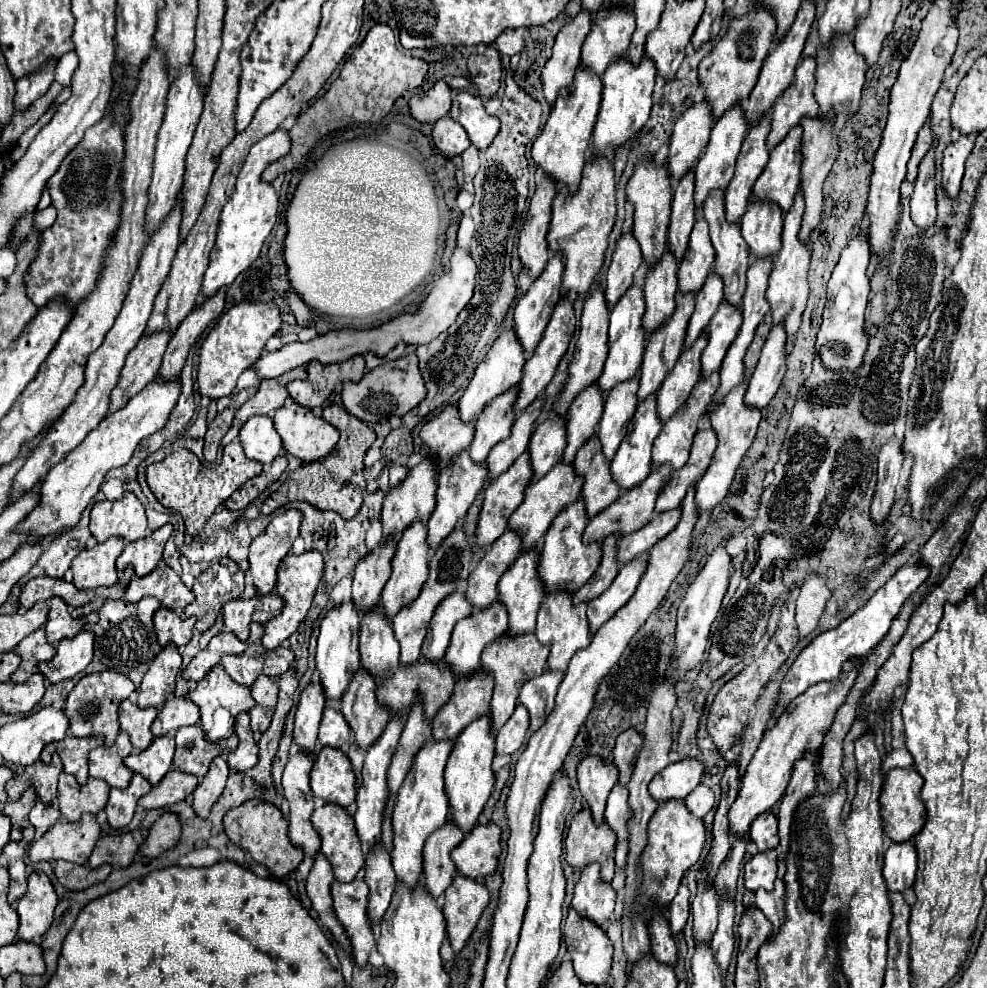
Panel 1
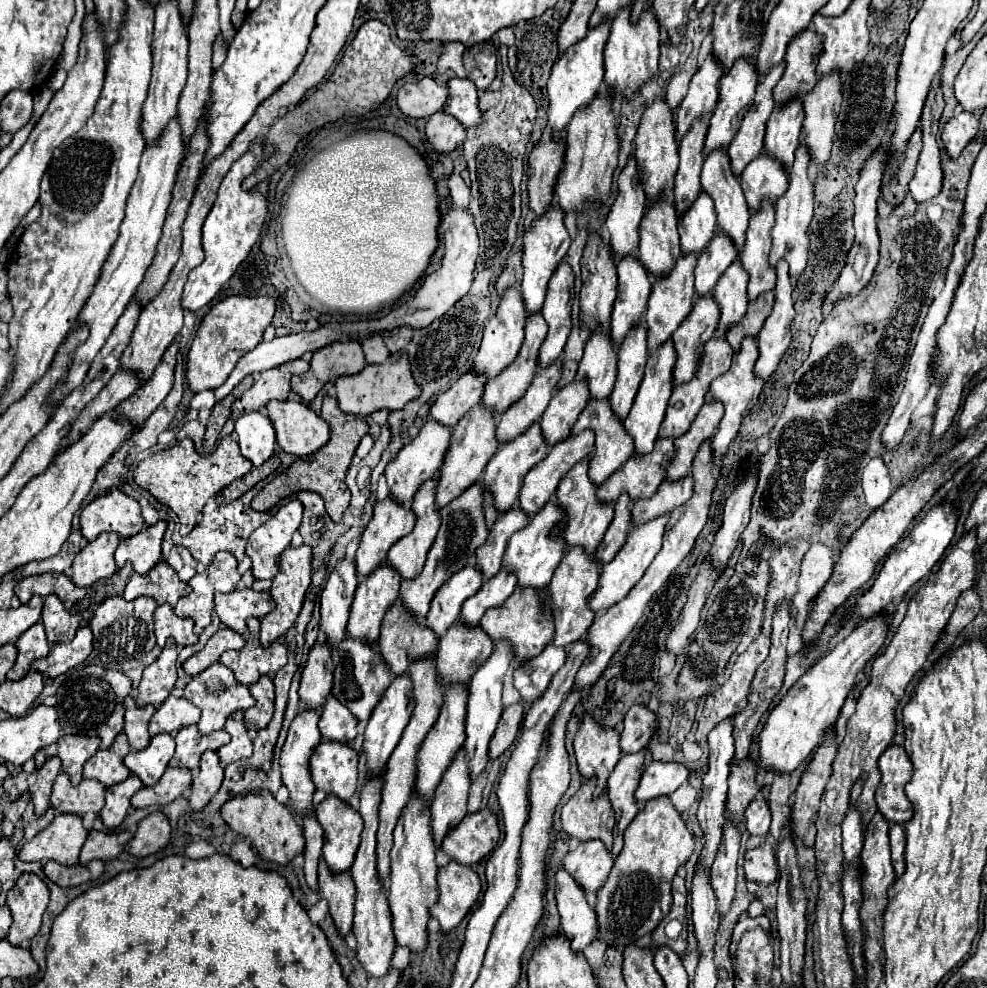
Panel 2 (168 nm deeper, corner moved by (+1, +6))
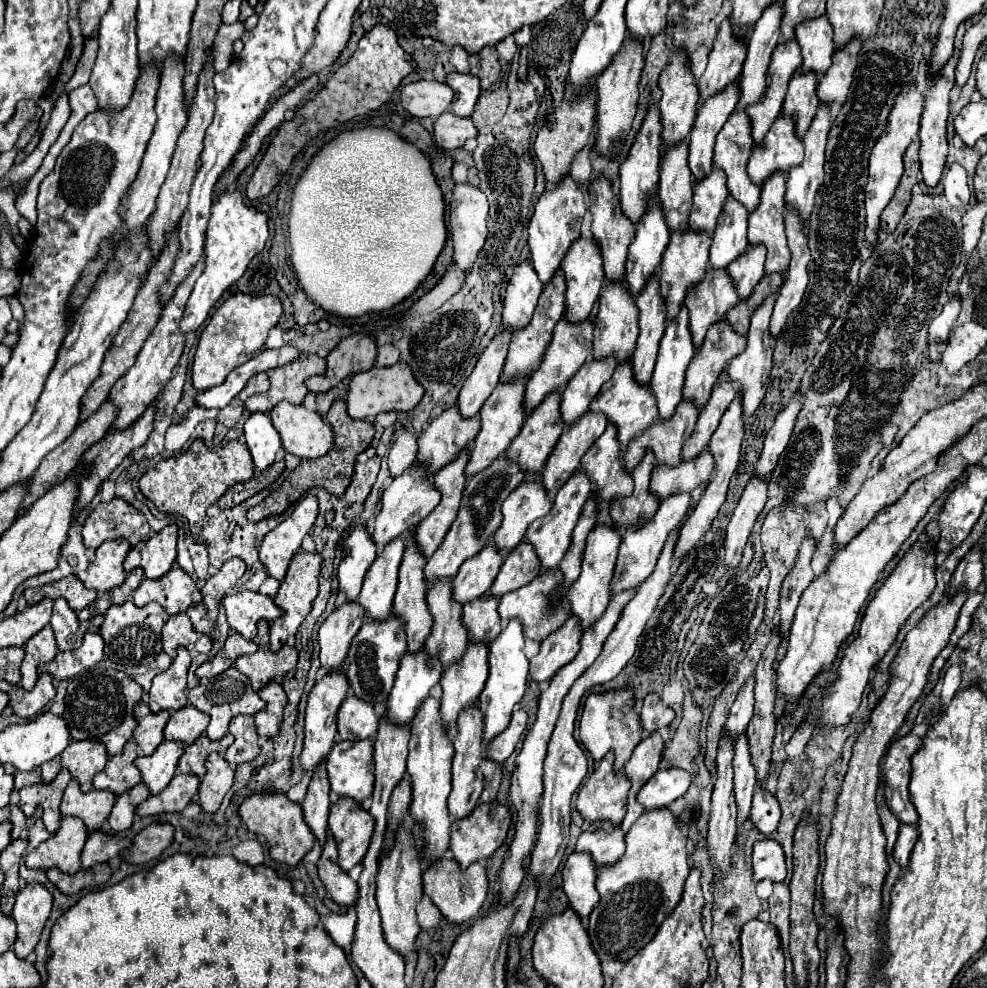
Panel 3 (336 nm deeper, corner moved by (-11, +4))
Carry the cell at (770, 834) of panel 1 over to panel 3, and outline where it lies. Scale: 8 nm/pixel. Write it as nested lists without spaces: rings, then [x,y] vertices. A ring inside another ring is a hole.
[[[763,787],[755,789],[753,807],[751,807],[751,821],[763,835],[771,835],[781,821],[779,801]]]

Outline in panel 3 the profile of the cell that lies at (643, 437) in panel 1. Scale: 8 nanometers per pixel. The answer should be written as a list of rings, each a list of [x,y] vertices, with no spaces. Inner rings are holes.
[[[683,307],[679,317],[675,317],[675,321],[671,321],[665,329],[665,335],[661,339],[659,345],[659,355],[657,355],[657,363],[655,363],[655,371],[653,371],[653,379],[651,379],[651,391],[657,399],[657,407],[659,407],[659,419],[667,421],[673,417],[677,405],[681,403],[681,391],[685,385],[685,371],[691,363],[691,357],[695,355],[695,347],[691,343],[691,333],[689,333],[689,317],[687,317],[687,309]]]

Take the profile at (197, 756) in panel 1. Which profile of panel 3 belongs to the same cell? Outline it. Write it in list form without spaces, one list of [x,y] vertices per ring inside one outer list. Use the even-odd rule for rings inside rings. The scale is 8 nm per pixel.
[[[201,735],[193,745],[185,747],[183,757],[179,759],[179,771],[203,777],[206,773],[205,761],[211,751],[213,751],[213,747],[211,747],[209,737]]]

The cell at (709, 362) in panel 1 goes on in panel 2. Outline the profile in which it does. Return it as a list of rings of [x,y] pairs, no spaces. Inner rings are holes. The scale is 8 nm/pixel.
[[[739,259],[719,277],[719,283],[715,285],[715,299],[721,307],[721,321],[715,331],[715,337],[725,337],[725,331],[729,325],[741,321],[741,317],[747,311],[747,281],[749,275],[743,271],[743,265]]]

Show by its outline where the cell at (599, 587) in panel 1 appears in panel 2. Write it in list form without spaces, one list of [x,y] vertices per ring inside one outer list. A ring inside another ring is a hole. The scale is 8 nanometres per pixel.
[[[621,495],[619,497],[619,503],[615,503],[615,517],[613,521],[609,523],[597,551],[595,551],[595,559],[603,565],[603,563],[609,563],[615,553],[623,547],[625,539],[627,539],[627,533],[633,525],[633,517],[631,517],[631,499],[627,499],[627,495]]]

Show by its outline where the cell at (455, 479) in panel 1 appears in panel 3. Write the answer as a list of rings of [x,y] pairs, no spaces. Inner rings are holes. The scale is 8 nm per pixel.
[[[515,379],[511,383],[499,383],[495,387],[495,391],[489,395],[489,399],[483,403],[483,407],[479,411],[481,431],[477,433],[477,437],[475,437],[475,441],[469,449],[469,463],[465,467],[467,477],[473,477],[475,473],[487,469],[499,455],[505,453],[505,449],[517,437],[517,433],[519,433],[519,429],[523,427],[523,421],[525,421],[523,395],[525,395],[525,381]]]

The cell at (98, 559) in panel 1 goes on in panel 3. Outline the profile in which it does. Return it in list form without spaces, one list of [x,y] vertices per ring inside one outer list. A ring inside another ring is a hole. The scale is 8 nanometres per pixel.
[[[105,541],[95,559],[89,563],[85,587],[95,591],[109,591],[125,581],[123,559],[127,557],[131,545],[129,541]]]

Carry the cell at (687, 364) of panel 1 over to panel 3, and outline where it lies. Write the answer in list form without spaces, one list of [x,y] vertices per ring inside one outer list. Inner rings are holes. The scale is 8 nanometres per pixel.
[[[707,269],[705,279],[695,289],[691,289],[691,295],[685,303],[689,309],[689,329],[695,349],[703,345],[709,327],[717,321],[723,321],[727,311],[737,303],[739,297],[731,285],[731,277],[727,277],[727,271],[711,273],[711,269]]]

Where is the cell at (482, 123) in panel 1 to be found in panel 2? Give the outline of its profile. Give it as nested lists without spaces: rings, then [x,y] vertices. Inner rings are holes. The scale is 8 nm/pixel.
[[[453,77],[447,81],[449,87],[449,99],[443,107],[445,113],[453,115],[457,121],[461,121],[467,129],[477,127],[481,123],[481,111],[477,107],[477,87],[471,83],[471,79]]]

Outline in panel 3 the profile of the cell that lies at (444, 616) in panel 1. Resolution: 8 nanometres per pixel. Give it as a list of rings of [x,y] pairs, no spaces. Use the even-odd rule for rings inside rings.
[[[487,545],[483,553],[477,553],[471,561],[465,561],[453,579],[453,601],[465,605],[477,597],[483,597],[493,585],[501,565],[503,555],[495,549],[495,545]]]

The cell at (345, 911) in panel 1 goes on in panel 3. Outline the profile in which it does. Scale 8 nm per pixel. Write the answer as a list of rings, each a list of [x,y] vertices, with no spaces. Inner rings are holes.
[[[331,835],[327,839],[327,845],[321,851],[321,859],[319,859],[317,867],[319,867],[319,879],[323,881],[325,889],[331,893],[333,901],[347,909],[353,907],[355,901],[359,899],[359,885],[343,869],[339,869],[337,845]]]

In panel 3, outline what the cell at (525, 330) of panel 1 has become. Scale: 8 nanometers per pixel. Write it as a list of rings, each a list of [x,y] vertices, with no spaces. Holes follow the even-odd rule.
[[[565,177],[559,185],[549,187],[543,193],[543,197],[537,201],[535,213],[529,221],[529,249],[531,249],[533,267],[535,267],[539,281],[543,285],[547,285],[555,277],[571,243],[581,237],[579,229],[581,229],[581,221],[583,221],[585,211],[587,211],[587,205],[583,201],[583,193],[573,183],[571,177]]]

